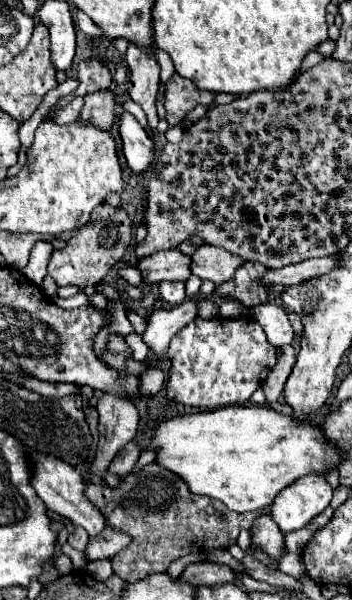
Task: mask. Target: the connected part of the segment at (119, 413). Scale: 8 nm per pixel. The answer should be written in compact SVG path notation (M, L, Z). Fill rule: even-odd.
M104 393L98 399L96 409L100 415L100 443L92 473L104 477L118 449L122 449L128 441L134 439L138 427L138 409L134 401L126 401L126 397L114 397L112 393Z

